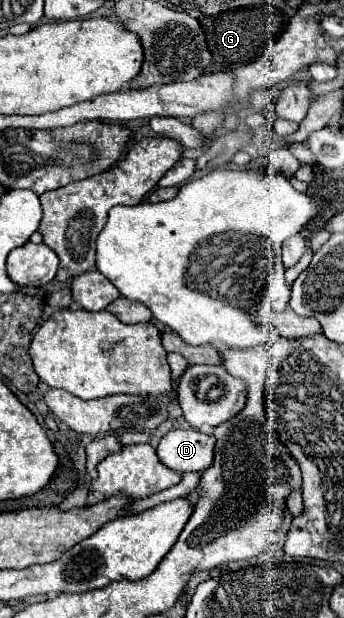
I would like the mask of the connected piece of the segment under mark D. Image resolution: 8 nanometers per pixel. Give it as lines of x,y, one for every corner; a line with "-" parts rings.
194,428
172,430
162,436
156,454
164,466
184,472
204,472
214,458
214,436
206,436

